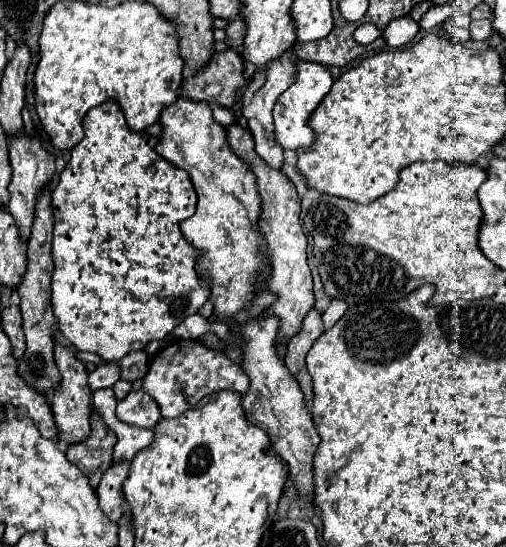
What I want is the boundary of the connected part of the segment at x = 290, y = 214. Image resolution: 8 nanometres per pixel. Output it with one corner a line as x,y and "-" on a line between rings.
232,123
232,125
226,127
226,139
228,139
230,149
238,157
248,161
250,167
252,167
252,173
256,175
256,185
258,185
258,193
260,193
260,199
262,199
262,213
258,217
256,227
266,241
266,259
270,263
270,277
266,281
266,291
276,295
276,301
268,309
264,309
262,315
280,319
276,345
286,345
290,341
290,337
294,337
300,331
306,313
314,307
312,277
310,277
310,269
306,265
308,239
306,239
306,235
300,227
300,221
298,221
298,217
300,217
300,197
296,193
294,183
284,173
268,167
256,155
254,139
252,139
252,133
248,129
240,127
238,123

